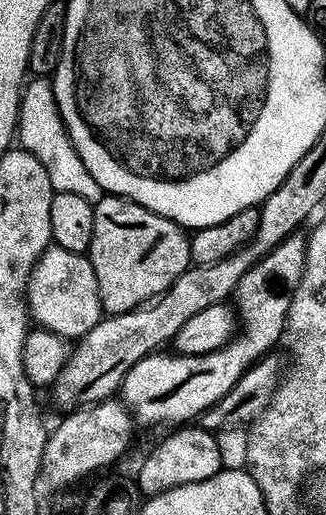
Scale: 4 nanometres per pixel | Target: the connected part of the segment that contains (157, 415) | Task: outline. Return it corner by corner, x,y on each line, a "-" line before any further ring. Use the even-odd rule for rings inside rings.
289,236
275,246
264,258
259,258
248,269
246,276
238,280
234,291
234,309
238,315
238,322
242,329
227,342
221,350
215,350
202,356
190,356
175,352
153,352
147,354
130,372
126,372
122,387
122,401
129,407
133,419
144,426
168,426
174,424
188,424
199,419
204,411
208,410
215,402
220,402
238,384
238,380
249,370
255,362
260,361
269,353
268,350
276,341
281,341
288,324
290,300
294,300
294,292
300,283
304,271
304,248
306,242
303,237

